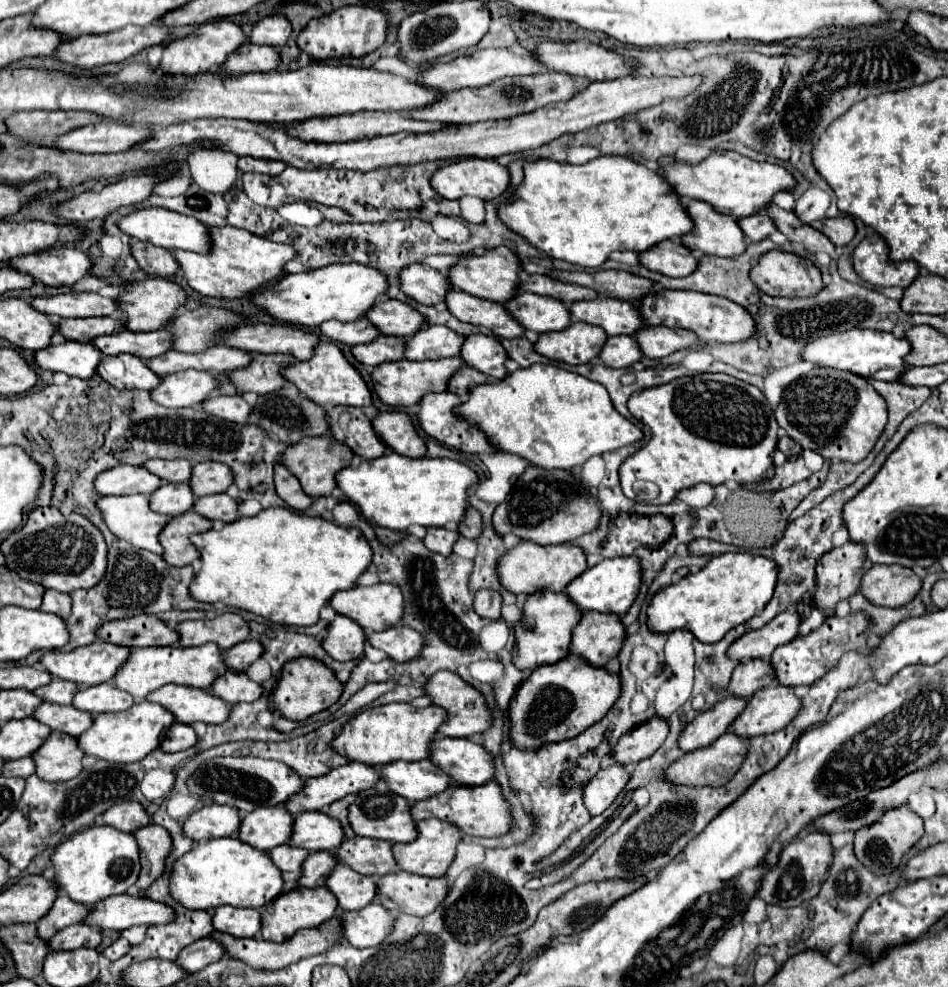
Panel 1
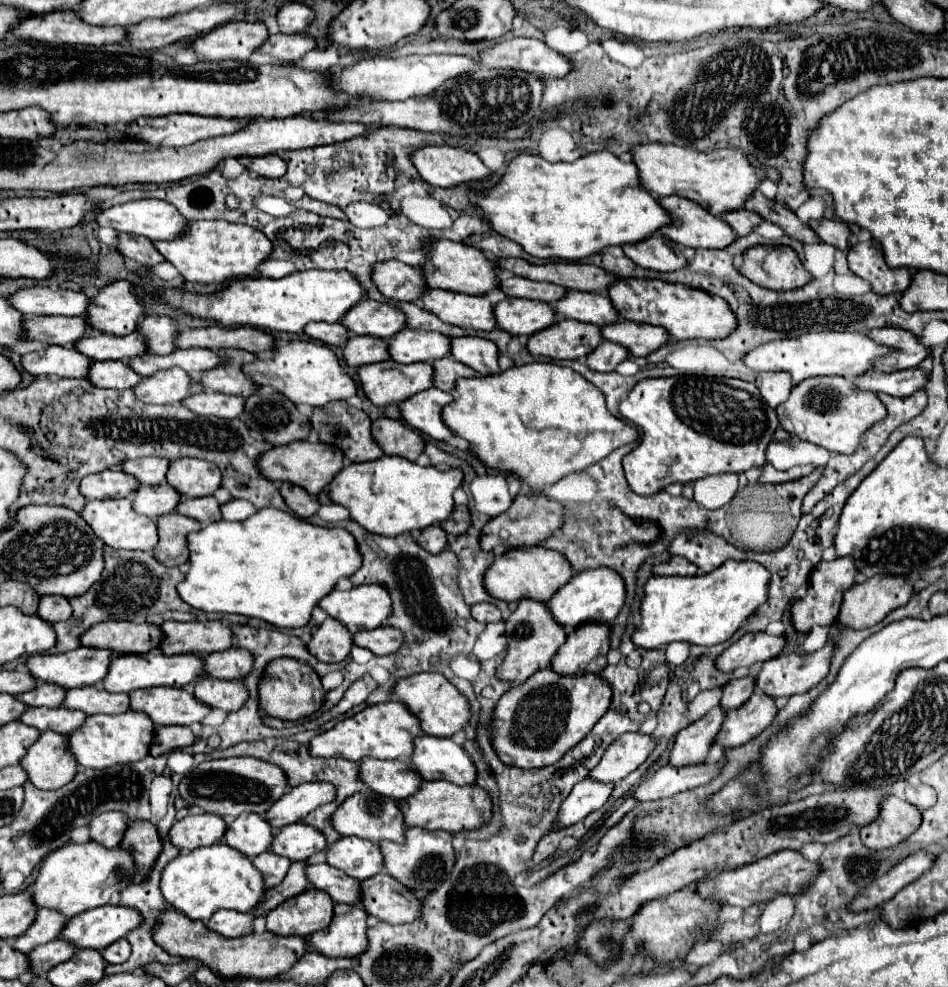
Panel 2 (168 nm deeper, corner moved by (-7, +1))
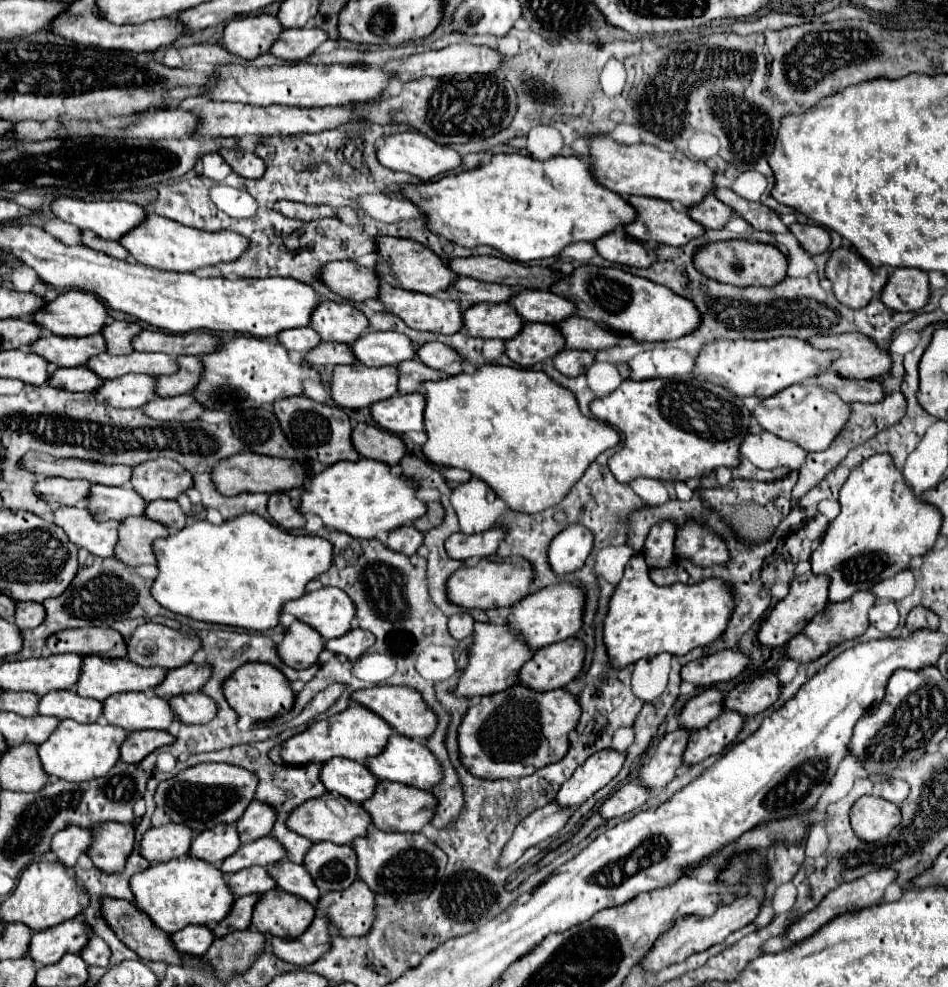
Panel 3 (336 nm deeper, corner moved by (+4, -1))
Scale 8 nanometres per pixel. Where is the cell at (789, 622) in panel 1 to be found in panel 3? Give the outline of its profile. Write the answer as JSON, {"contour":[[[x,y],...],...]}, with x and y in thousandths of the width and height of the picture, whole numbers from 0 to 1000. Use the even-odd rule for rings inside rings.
{"contour":[[[765,658],[765,660],[756,660],[752,664],[739,666],[735,670],[727,670],[718,678],[718,688],[746,698],[756,692],[771,690],[786,678],[788,672],[790,672],[790,668],[784,662]]]}

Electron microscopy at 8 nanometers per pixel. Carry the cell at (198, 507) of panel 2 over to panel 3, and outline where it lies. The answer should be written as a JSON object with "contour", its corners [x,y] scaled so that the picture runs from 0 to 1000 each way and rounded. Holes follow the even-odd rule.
{"contour":[[[172,506],[159,508],[153,514],[151,522],[155,526],[159,526],[159,528],[166,528],[166,530],[174,532],[180,540],[185,540],[185,538],[195,534],[195,520],[187,512],[187,508],[172,508]]]}

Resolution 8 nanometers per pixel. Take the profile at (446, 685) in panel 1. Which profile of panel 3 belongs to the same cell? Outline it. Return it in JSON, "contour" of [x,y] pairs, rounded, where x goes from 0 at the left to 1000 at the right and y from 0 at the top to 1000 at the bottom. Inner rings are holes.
{"contour":[[[398,694],[389,698],[379,698],[370,702],[370,710],[387,716],[396,724],[400,724],[404,730],[408,730],[417,743],[434,749],[450,749],[453,743],[457,743],[457,735],[461,735],[461,726],[450,718],[450,714],[444,710],[444,704],[438,698],[419,698],[417,694]]]}

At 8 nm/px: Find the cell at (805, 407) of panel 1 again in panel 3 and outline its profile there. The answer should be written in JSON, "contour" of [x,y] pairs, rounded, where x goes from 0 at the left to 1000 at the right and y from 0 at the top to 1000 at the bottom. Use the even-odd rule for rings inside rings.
{"contour":[[[834,390],[832,394],[826,394],[824,398],[818,398],[815,402],[805,404],[796,414],[794,422],[801,427],[801,431],[830,447],[841,449],[849,457],[870,457],[879,443],[891,433],[891,427],[896,425],[896,408],[889,408],[885,400],[870,396],[862,390]]]}

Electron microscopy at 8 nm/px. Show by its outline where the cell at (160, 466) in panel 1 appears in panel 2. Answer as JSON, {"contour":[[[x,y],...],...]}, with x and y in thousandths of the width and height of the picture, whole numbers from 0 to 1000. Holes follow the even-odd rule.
{"contour":[[[150,463],[141,467],[133,467],[129,477],[143,481],[150,491],[171,491],[175,487],[179,467],[173,463]]]}

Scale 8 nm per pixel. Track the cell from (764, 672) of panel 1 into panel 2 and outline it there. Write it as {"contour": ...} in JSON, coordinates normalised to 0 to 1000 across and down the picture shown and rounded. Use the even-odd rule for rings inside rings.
{"contour":[[[785,684],[785,686],[776,686],[772,688],[766,696],[764,696],[764,704],[762,704],[762,716],[764,718],[778,718],[783,712],[787,712],[793,704],[793,700],[797,698],[797,686],[793,684]]]}

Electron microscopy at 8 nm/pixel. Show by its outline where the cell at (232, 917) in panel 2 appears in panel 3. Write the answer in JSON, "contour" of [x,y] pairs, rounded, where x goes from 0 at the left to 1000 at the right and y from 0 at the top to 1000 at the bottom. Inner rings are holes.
{"contour":[[[199,937],[187,945],[180,945],[178,949],[191,968],[201,970],[214,970],[225,955],[225,945],[220,945],[220,939],[216,937]]]}

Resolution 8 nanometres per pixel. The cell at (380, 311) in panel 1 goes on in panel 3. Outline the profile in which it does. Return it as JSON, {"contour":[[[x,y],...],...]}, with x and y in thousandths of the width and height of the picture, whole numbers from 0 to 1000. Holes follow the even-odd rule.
{"contour":[[[336,305],[328,317],[326,331],[336,337],[339,345],[368,350],[387,333],[387,323],[368,307]]]}

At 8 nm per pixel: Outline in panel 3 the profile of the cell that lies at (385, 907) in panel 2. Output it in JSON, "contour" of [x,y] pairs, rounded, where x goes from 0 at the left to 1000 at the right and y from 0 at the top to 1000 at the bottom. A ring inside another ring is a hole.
{"contour":[[[374,893],[368,901],[362,901],[355,905],[343,905],[334,913],[336,925],[343,927],[347,937],[358,941],[358,947],[362,949],[383,949],[385,945],[389,945],[393,929],[396,929],[393,919],[396,919],[396,907],[383,893]]]}

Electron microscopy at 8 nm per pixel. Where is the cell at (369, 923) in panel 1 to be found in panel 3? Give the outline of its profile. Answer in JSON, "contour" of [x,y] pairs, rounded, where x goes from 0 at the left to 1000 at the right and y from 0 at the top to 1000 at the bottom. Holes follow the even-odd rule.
{"contour":[[[332,929],[324,943],[311,951],[296,951],[296,949],[282,949],[282,957],[286,966],[303,976],[322,980],[334,974],[343,961],[347,961],[347,933],[343,929]]]}

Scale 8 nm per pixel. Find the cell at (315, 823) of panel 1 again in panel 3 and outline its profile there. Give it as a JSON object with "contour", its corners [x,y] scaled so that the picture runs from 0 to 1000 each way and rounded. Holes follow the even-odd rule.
{"contour":[[[275,848],[263,856],[254,856],[244,868],[239,868],[231,880],[237,887],[250,884],[258,878],[282,878],[288,876],[288,872],[296,872],[301,868],[301,860],[296,860],[296,856],[292,856],[292,852],[288,852],[288,848]]]}

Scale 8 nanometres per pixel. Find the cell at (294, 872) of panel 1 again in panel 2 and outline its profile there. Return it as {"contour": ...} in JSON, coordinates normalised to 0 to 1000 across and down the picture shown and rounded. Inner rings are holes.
{"contour":[[[278,862],[272,868],[268,868],[266,872],[270,876],[270,880],[278,882],[278,891],[283,891],[283,899],[291,899],[295,897],[295,893],[302,889],[308,872],[304,868],[291,866],[287,862]]]}

